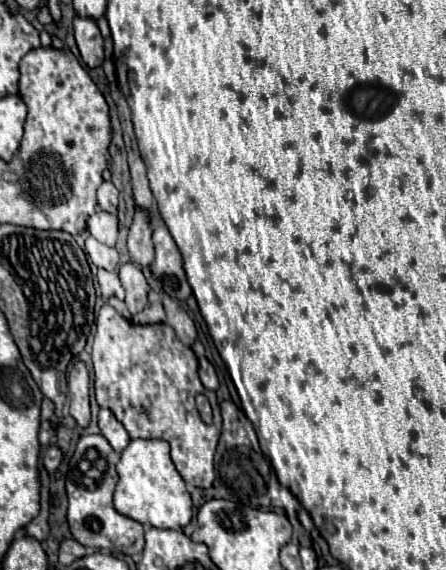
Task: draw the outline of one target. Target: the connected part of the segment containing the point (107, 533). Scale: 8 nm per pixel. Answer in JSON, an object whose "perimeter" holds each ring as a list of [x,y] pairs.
{"perimeter":[[[80,436],[76,452],[70,460],[70,470],[66,476],[68,492],[68,524],[72,536],[88,548],[114,548],[122,554],[138,554],[144,550],[144,528],[140,522],[116,512],[112,504],[112,494],[118,482],[116,474],[118,454],[112,450],[104,436]]]}

